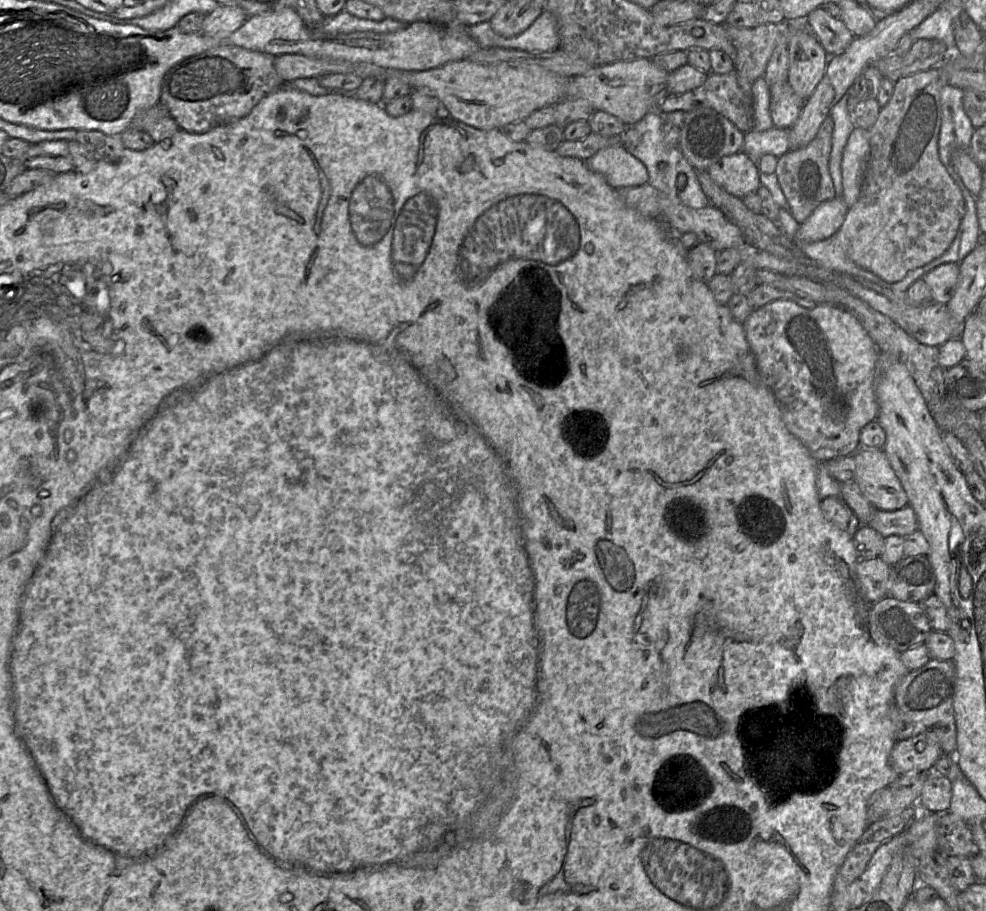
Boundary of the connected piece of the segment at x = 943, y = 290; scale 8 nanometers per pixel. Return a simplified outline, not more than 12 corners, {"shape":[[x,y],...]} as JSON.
{"shape":[[946,263],[922,277],[935,303],[955,292],[959,263]]}

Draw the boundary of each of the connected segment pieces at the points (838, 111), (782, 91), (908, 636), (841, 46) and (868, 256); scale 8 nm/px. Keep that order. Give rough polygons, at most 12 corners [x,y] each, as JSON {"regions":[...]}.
{"regions":[[[849,90],[831,108],[829,170],[836,197],[843,193],[843,150],[856,127],[847,111]],[[788,81],[769,86],[775,128],[790,129],[805,100]],[[918,602],[871,605],[873,641],[899,653],[932,632]],[[818,7],[806,17],[829,56],[854,39],[840,18]],[[939,67],[894,83],[837,232],[888,283],[965,215],[938,154]]]}

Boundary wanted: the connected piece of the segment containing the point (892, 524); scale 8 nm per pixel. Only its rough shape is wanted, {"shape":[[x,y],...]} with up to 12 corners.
{"shape":[[909,505],[875,509],[867,524],[884,538],[918,530]]}

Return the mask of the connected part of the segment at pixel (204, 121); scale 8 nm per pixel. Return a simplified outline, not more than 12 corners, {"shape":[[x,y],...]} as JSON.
{"shape":[[224,45],[164,76],[191,133],[247,116],[285,83],[272,54]]}

